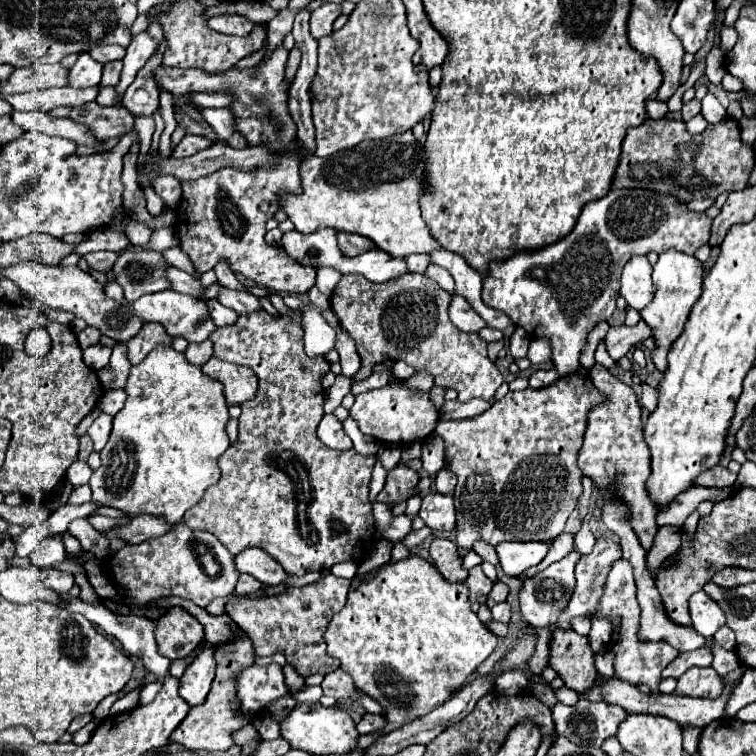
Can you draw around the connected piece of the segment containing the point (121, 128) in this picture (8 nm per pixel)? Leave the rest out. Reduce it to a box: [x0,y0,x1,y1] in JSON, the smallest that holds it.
[68,101,134,140]

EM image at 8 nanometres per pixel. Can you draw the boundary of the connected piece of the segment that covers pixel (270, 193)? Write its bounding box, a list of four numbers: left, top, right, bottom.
[176,158,316,294]

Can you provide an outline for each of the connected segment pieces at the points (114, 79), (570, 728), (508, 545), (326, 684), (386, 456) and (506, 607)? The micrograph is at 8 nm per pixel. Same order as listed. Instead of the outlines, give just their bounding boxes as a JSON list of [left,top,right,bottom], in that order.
[[100,60,122,86],[552,698,626,746],[496,542,548,576],[322,668,362,700],[378,444,400,470],[492,602,512,624]]

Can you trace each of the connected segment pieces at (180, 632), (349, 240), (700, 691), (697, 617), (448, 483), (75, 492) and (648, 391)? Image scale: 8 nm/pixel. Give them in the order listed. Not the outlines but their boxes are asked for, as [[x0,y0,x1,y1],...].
[[156,608,204,660],[338,232,376,258],[676,668,724,698],[690,592,726,638],[434,468,456,494],[68,485,92,505],[642,384,658,412]]

